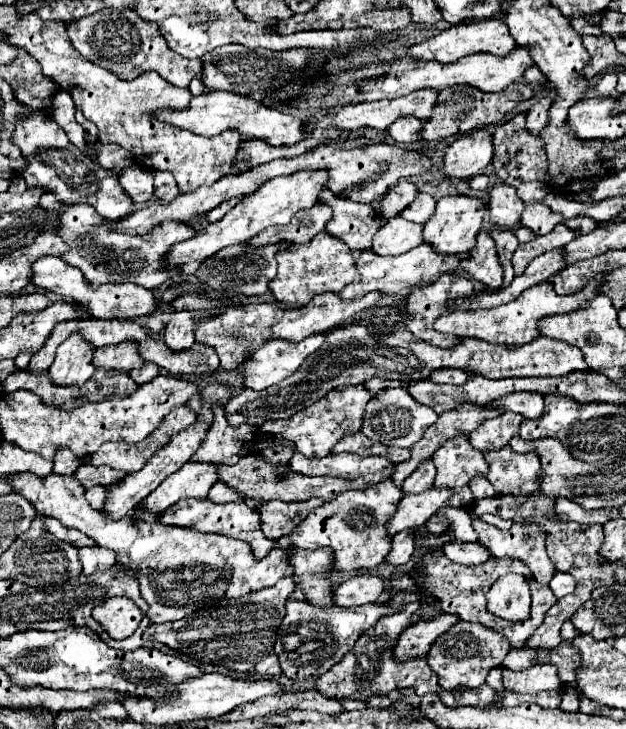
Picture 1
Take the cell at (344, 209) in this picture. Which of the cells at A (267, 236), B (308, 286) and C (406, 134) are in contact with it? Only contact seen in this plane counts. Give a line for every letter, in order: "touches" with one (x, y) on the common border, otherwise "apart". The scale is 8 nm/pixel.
A: touches (330, 210)
B: touches (338, 240)
C: apart

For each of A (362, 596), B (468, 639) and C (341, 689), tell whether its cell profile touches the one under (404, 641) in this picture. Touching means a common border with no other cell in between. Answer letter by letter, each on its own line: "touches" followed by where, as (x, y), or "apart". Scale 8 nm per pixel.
A: apart
B: touches (440, 635)
C: touches (395, 644)

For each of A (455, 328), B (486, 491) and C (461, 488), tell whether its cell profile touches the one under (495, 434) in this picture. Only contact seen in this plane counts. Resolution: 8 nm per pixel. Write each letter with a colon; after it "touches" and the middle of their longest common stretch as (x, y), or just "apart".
A: apart
B: apart
C: touches (474, 446)

